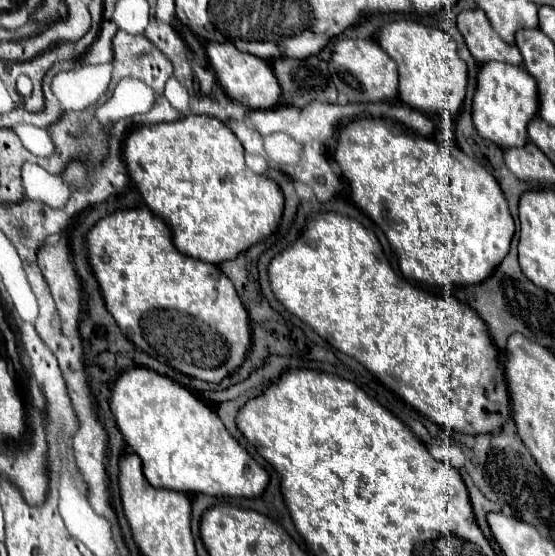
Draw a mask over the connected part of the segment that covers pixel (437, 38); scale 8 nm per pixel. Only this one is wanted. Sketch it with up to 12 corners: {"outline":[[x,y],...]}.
{"outline":[[393,20],[377,42],[421,112],[461,110],[467,66],[441,28]]}

